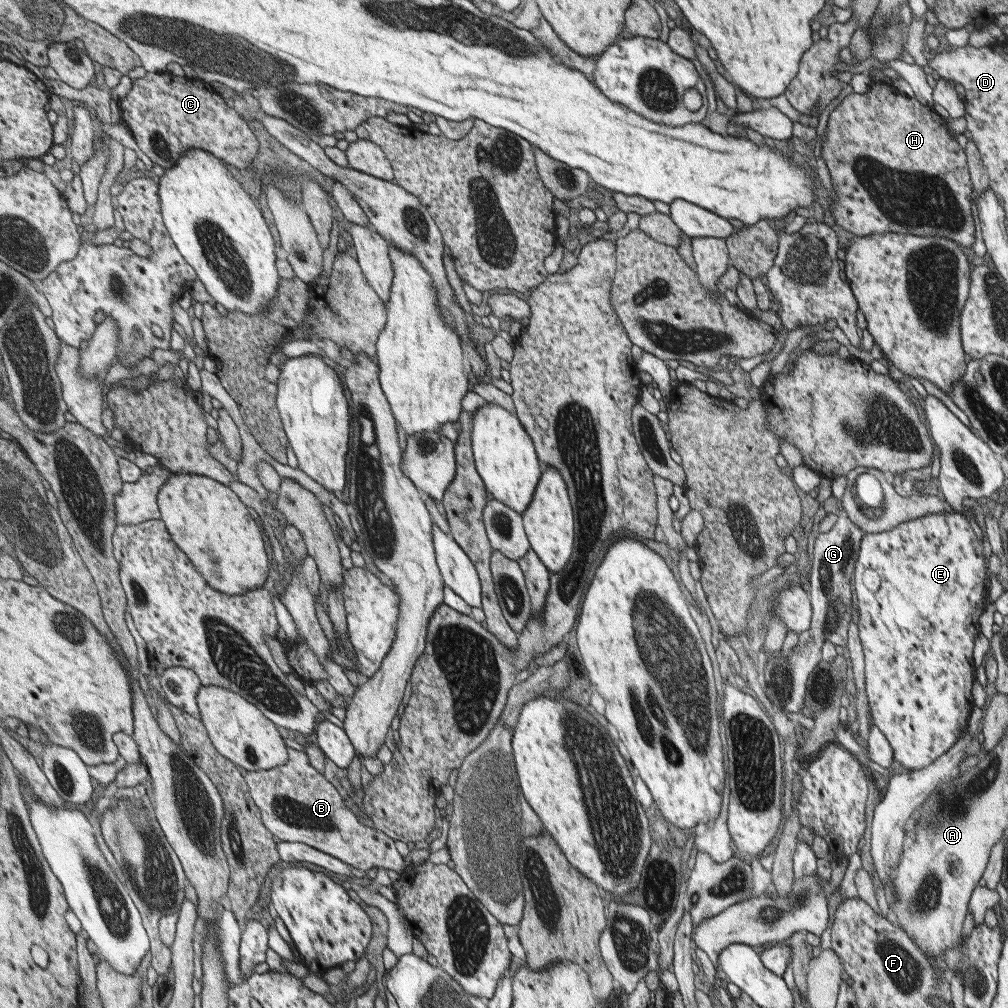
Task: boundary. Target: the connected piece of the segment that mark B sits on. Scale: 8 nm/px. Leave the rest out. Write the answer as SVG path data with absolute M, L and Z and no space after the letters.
M290 750L291 760L283 766L271 770L247 771L244 770L244 777L250 786L250 793L258 807L262 810L262 821L264 825L281 841L301 842L339 858L359 870L377 868L387 869L401 873L407 866L404 865L403 857L397 853L394 840L375 830L369 823L357 824L357 820L351 820L352 810L347 807L345 800L341 798L339 790L311 765L309 756L304 751Z

